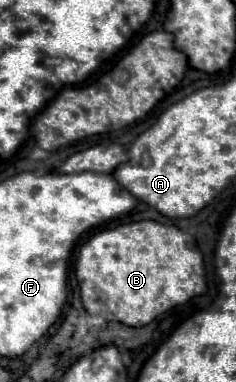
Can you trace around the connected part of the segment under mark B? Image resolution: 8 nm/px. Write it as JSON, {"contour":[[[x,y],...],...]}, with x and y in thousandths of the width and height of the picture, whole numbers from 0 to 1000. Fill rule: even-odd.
{"contour":[[[648,576],[521,586],[377,623],[335,654],[318,717],[377,822],[564,859],[623,853],[674,822],[877,759],[860,670],[826,623],[750,592],[691,592]]]}

